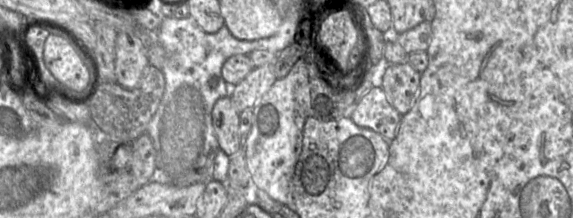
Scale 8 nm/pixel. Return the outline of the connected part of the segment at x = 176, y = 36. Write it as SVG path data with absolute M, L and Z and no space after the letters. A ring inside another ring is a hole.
M187 17L184 19L178 19L178 18L163 18L161 23L161 28L158 32L155 32L155 42L161 45L161 47L165 50L165 64L162 69L162 73L165 78L165 88L164 93L162 96L162 99L160 101L160 104L158 106L157 111L153 115L151 121L148 124L146 133L149 135L149 137L152 140L153 147L155 149L155 169L153 171L153 174L151 176L150 181L157 182L164 185L174 186L174 187L188 187L197 183L208 183L210 180L213 179L213 172L214 172L214 158L219 150L219 144L217 141L217 137L215 135L215 131L212 124L212 109L216 103L216 101L222 97L229 96L230 97L230 87L235 85L229 85L222 77L221 77L221 70L223 67L223 64L225 61L230 58L231 56L238 55L238 54L249 54L252 51L255 50L268 50L271 53L278 53L286 46L290 45L291 43L297 43L297 41L294 41L294 36L297 31L297 24L298 22L291 22L291 21L283 21L278 28L278 30L271 36L260 38L257 40L239 40L236 39L229 31L229 29L224 25L218 32L214 34L206 33L204 32L196 23L196 21L192 17ZM212 77L219 77L219 83L218 85L213 88L210 83L209 79Z

